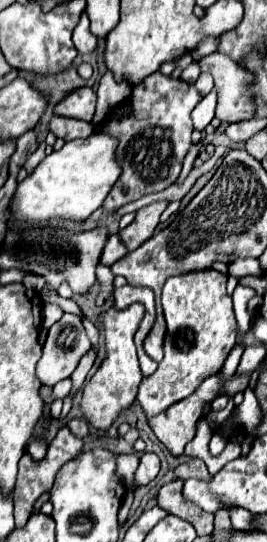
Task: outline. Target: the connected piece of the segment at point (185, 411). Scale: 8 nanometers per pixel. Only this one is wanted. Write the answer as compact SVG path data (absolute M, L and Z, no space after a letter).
M220 373L208 377L206 381L202 381L200 389L196 389L196 393L192 393L192 397L186 397L184 401L176 403L176 405L170 405L168 409L164 409L164 413L158 413L156 417L148 419L148 425L152 427L154 435L158 437L160 443L166 445L166 449L174 455L174 457L180 457L184 453L184 447L188 441L194 439L196 435L196 423L204 417L204 407L208 403L212 403L218 395L228 395L228 397L234 397L236 393L244 391L250 383L250 373L244 373L244 375L232 375L230 379L224 379Z

